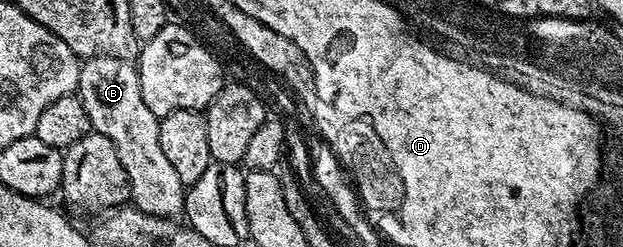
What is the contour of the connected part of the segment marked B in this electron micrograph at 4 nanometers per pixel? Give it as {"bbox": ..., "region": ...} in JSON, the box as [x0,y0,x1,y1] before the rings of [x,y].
{"bbox":[76,55,186,219],"region":[[[97,55],[81,63],[76,94],[87,109],[90,128],[96,134],[107,137],[123,161],[129,178],[129,198],[132,206],[156,219],[173,219],[185,209],[186,184],[179,181],[171,161],[159,145],[159,120],[143,101],[143,89],[139,89],[137,68],[128,59],[116,59],[110,55]]]}

